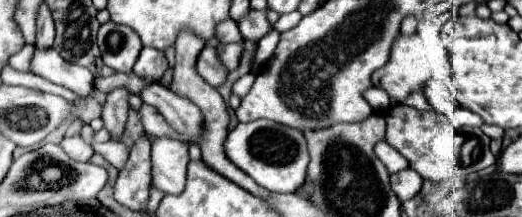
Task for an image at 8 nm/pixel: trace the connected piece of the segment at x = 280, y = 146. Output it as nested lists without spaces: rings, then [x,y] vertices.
[[[255,120],[247,124],[237,124],[229,132],[225,142],[225,152],[229,160],[247,172],[259,186],[271,192],[295,192],[305,182],[307,170],[307,144],[303,134],[295,128],[277,124],[273,120]]]

